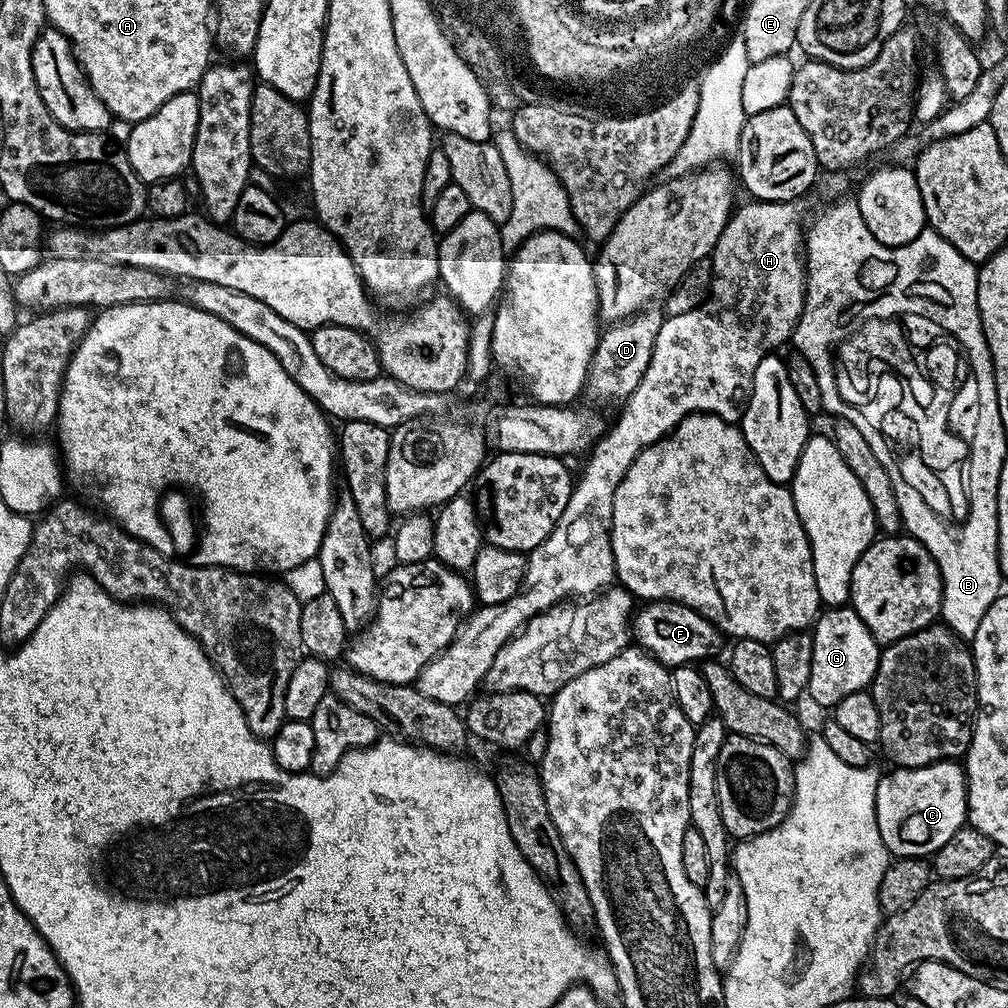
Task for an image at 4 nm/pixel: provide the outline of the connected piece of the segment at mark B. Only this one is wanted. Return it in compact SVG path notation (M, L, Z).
M972 456L970 466L970 494L973 516L964 528L944 528L944 524L936 524L937 516L928 516L926 502L921 502L916 492L902 478L898 468L886 468L890 474L890 486L894 486L894 498L898 498L900 523L907 535L913 536L934 558L940 571L942 586L942 606L939 619L965 642L971 642L978 634L978 626L982 626L982 618L986 618L986 610L1002 594L1002 577L1000 575L1000 551L998 550L998 483L999 477L992 468L996 468L996 460L1000 456Z

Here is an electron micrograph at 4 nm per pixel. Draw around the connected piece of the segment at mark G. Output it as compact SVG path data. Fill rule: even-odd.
M828 606L817 615L811 629L814 642L814 662L810 666L810 682L807 699L821 704L828 710L835 709L846 694L863 692L869 687L878 670L881 645L872 637L870 630L858 618L851 606Z

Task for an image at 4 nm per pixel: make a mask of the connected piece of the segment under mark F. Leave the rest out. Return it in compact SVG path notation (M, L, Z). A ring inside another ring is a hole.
M653 600L643 605L644 609L635 613L630 625L631 635L641 649L657 662L671 670L683 664L695 665L717 655L722 633L715 624L710 623L701 612L673 600Z

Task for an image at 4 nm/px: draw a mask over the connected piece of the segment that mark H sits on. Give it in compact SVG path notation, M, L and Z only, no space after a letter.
M748 202L745 208L737 207L728 217L728 225L720 231L720 237L716 243L716 249L711 254L712 261L712 293L708 295L708 301L702 306L698 306L698 310L690 310L690 314L678 314L677 316L668 316L664 321L662 330L658 330L658 338L654 342L654 354L650 358L650 366L646 366L646 374L642 374L642 382L638 382L638 390L634 390L634 394L630 394L628 399L623 401L622 407L619 409L620 417L616 420L616 425L609 427L595 444L592 445L587 453L588 461L584 464L584 473L578 476L575 481L572 493L570 494L570 502L566 502L566 510L562 510L562 518L558 518L558 522L554 526L554 530L546 538L546 542L542 542L532 552L527 553L526 559L528 565L524 571L524 581L520 587L520 592L514 594L514 598L510 598L501 604L485 604L477 607L461 624L456 631L456 638L452 643L448 644L438 655L430 661L418 674L418 678L414 681L414 687L422 694L426 694L426 698L434 698L434 702L442 702L453 706L460 706L465 703L483 685L486 674L490 670L490 666L494 663L494 654L498 654L498 650L502 650L502 646L506 646L506 642L511 640L528 621L533 620L540 613L548 611L550 608L563 605L563 600L568 600L571 596L580 596L576 598L588 598L593 594L599 593L601 590L607 589L609 585L616 580L616 567L614 566L614 550L610 542L610 522L612 521L612 507L614 506L614 490L618 486L618 482L622 482L622 478L626 474L626 470L630 470L630 466L634 462L634 458L642 450L646 450L646 446L650 446L654 442L658 442L662 435L660 424L668 424L674 426L678 422L682 422L682 418L686 418L695 412L709 412L723 420L739 422L744 417L744 408L748 405L748 399L752 393L752 383L754 382L754 370L758 370L758 362L762 362L762 358L769 354L775 353L779 344L787 345L792 338L792 331L796 328L796 324L800 320L800 315L804 309L804 238L805 229L800 228L800 207L796 202L785 202L783 204L770 204L767 202Z

